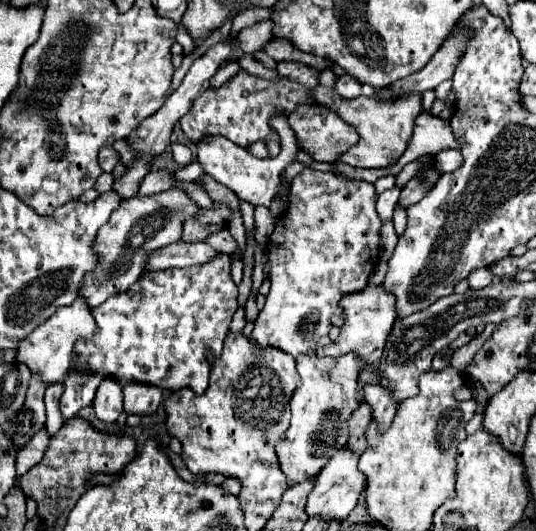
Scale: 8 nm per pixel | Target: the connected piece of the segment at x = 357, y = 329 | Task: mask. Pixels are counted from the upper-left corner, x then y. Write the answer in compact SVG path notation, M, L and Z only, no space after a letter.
M368 285L362 291L344 295L340 305L346 311L346 323L342 327L342 335L328 349L318 349L318 355L338 357L338 355L354 351L366 365L378 365L380 357L382 357L384 341L386 341L386 337L394 325L394 319L398 315L396 313L396 297L390 291L386 291L384 285Z

